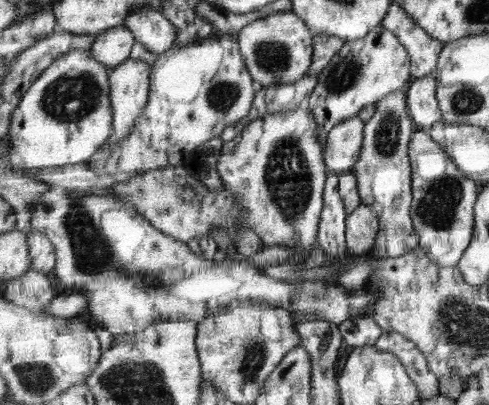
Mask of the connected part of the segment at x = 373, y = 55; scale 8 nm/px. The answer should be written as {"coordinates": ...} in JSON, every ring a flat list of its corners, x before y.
{"coordinates":[[381,26,361,40,348,41,317,77,317,87,307,98,306,106,314,113,318,124,317,135,325,145,333,128,342,121,357,116,362,108,375,105,410,82,411,58,396,34]]}

